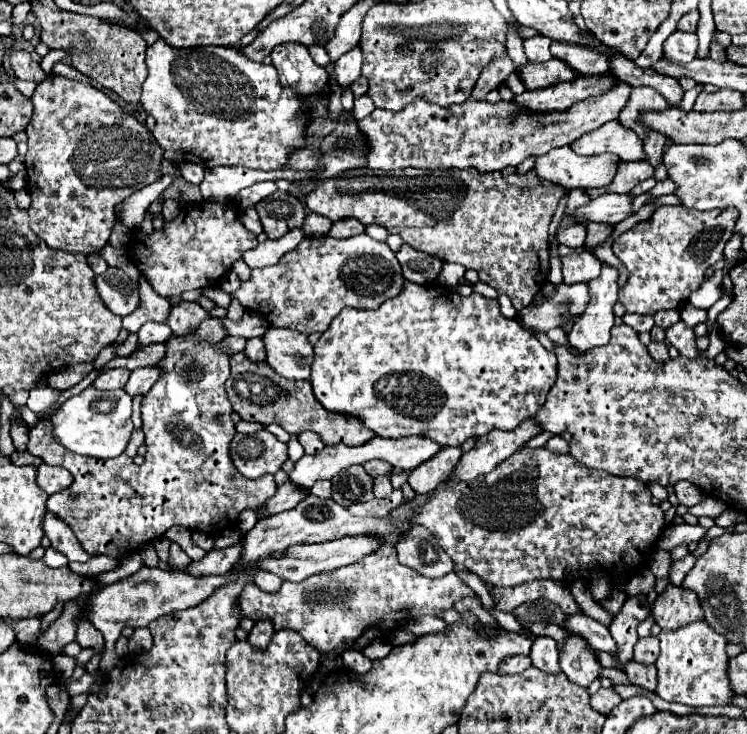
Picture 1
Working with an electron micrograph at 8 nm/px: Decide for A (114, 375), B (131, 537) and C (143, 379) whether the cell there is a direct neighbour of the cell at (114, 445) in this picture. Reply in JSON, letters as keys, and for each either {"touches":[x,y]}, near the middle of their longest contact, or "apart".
{"A":{"touches":[106,389]},"B":{"touches":[75,452]},"C":{"touches":[127,393]}}

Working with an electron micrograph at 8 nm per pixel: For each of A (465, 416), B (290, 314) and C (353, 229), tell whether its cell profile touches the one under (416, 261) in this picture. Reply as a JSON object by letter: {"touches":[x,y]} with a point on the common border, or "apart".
{"A":{"touches":[419,283]},"B":{"touches":[400,265]},"C":"apart"}

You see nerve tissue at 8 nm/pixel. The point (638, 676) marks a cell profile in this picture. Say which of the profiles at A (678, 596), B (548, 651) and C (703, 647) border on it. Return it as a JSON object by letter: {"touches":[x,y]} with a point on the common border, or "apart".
{"A":"apart","B":"apart","C":{"touches":[657,676]}}

